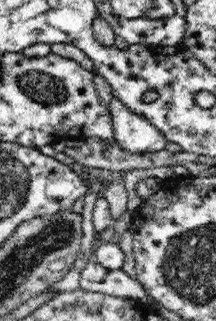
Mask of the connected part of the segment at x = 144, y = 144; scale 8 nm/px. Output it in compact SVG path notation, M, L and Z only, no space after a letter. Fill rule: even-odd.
M114 96L109 102L112 132L115 144L130 154L158 152L166 148L166 140L150 121L130 112L122 101Z

